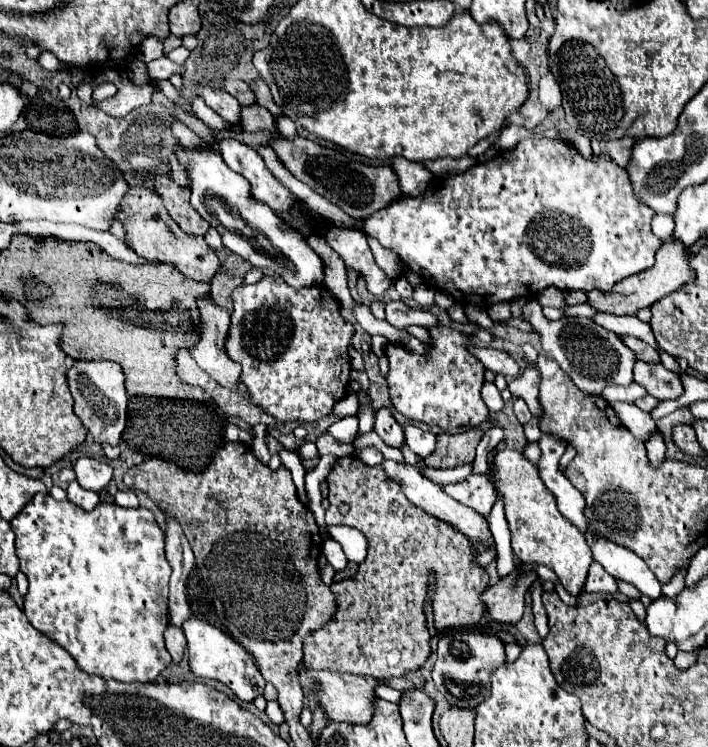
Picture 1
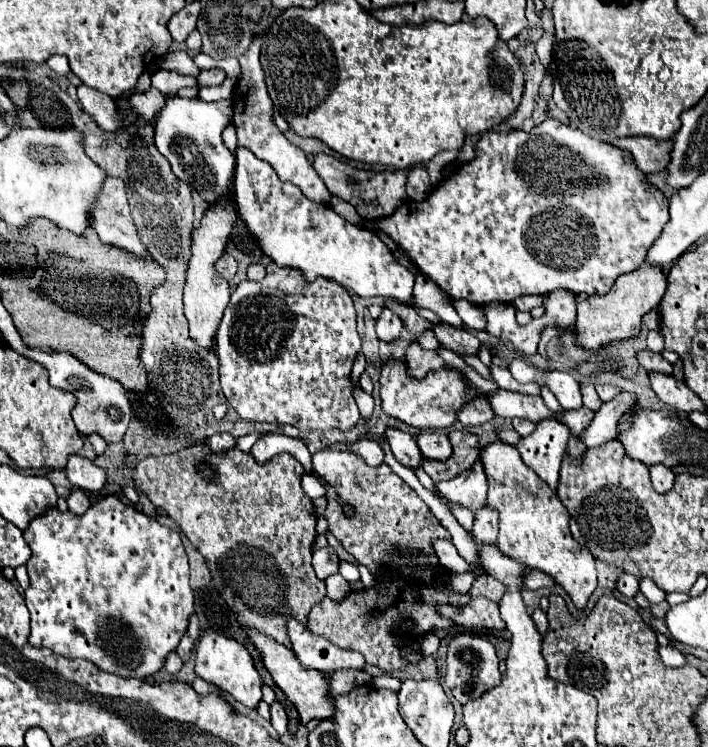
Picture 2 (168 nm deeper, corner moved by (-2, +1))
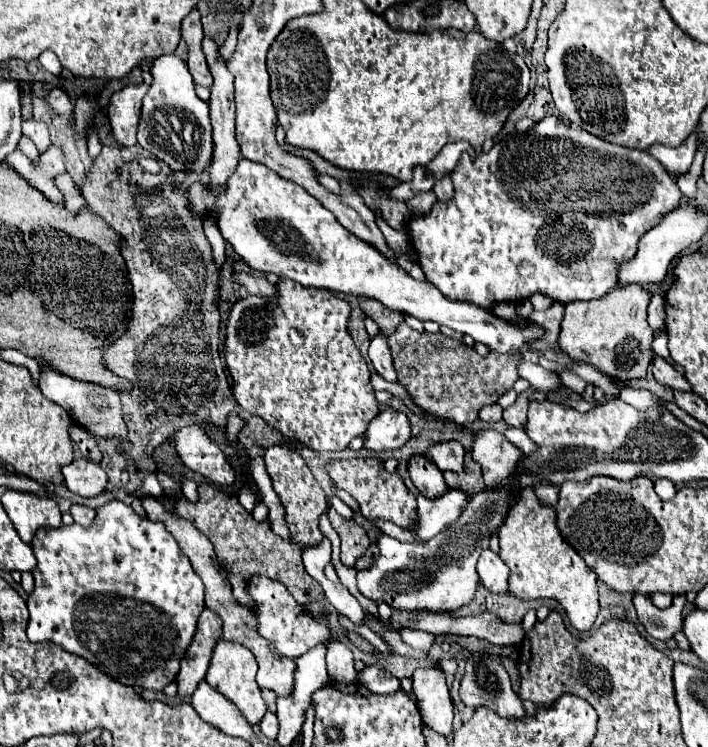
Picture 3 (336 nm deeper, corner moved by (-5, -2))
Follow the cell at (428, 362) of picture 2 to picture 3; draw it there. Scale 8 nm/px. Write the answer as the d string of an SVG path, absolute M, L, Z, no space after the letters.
M406 323L388 337L388 343L392 347L398 381L408 389L416 405L458 425L474 423L484 405L496 403L502 393L512 389L518 379L516 365L522 359L522 355L508 357L494 351L488 357L482 357L464 341L444 337L442 333L418 333Z

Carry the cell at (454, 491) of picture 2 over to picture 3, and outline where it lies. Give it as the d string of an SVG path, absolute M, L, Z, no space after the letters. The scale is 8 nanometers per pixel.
M446 489L440 497L424 497L418 493L418 525L412 529L422 539L432 539L446 527L458 521L466 509L472 493L460 489Z

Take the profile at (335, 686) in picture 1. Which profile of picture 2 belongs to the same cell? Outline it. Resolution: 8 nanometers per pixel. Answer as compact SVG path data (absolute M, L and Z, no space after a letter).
M245 628L245 634L247 634L247 640L259 652L259 658L261 658L263 666L269 670L269 674L275 680L277 688L283 690L287 700L297 708L297 712L301 716L301 724L307 724L311 718L323 720L323 718L331 718L333 716L335 706L333 706L333 700L327 696L329 680L325 680L321 670L313 670L313 668L303 666L289 648L285 648L283 644L271 640L269 636L263 636L261 632L255 632L255 628Z

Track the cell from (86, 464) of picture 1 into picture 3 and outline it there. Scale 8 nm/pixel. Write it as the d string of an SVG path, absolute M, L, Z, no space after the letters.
M78 459L62 467L62 475L66 487L80 497L100 495L106 489L106 481L108 481L102 467L88 459Z

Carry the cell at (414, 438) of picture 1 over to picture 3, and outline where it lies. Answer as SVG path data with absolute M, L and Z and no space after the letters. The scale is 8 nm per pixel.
M442 441L428 447L428 457L438 465L440 471L462 471L464 447L460 441Z

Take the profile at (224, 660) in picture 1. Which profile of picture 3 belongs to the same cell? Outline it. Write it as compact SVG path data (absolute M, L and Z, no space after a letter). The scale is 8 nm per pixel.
M220 639L214 647L212 661L210 661L210 667L206 673L206 683L210 687L214 687L216 691L220 691L222 695L226 695L230 701L234 701L234 705L242 711L242 715L248 719L250 725L260 723L260 719L266 713L266 703L260 697L260 687L256 683L256 671L258 671L258 663L246 647Z

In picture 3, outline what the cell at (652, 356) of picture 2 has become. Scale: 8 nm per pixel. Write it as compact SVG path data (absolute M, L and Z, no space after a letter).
M654 359L652 363L652 373L654 373L654 379L670 389L680 389L680 391L690 391L690 385L686 383L686 379L664 359Z

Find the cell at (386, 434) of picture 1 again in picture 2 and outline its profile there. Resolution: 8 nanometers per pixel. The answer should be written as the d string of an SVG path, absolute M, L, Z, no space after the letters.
M389 428L387 430L387 442L391 446L391 452L395 454L395 458L403 466L407 466L411 470L415 470L415 468L421 466L423 454L419 452L419 448L417 448L415 440L411 438L411 434L401 432L401 430L395 430L395 428Z

